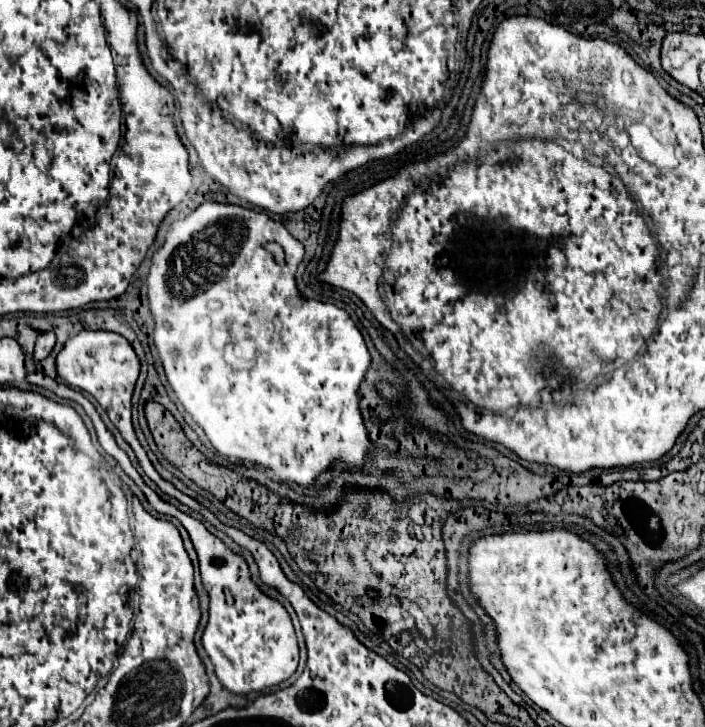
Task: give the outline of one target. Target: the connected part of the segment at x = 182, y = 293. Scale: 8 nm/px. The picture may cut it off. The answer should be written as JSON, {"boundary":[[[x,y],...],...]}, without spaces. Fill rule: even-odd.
{"boundary":[[[204,202],[184,220],[174,222],[168,228],[164,246],[154,254],[152,268],[148,274],[148,302],[156,322],[154,328],[154,344],[160,352],[160,360],[166,370],[166,378],[172,384],[178,400],[192,414],[192,418],[206,432],[210,442],[222,456],[236,458],[240,461],[258,462],[270,466],[278,480],[282,482],[300,482],[310,484],[322,472],[322,468],[340,462],[340,468],[366,468],[370,462],[372,446],[368,434],[364,432],[360,408],[358,408],[358,386],[370,366],[370,354],[360,330],[354,326],[350,316],[336,308],[334,304],[324,304],[318,300],[304,300],[298,294],[294,272],[304,258],[304,246],[276,220],[272,220],[262,210],[252,210],[236,204],[220,204],[220,202]]]}

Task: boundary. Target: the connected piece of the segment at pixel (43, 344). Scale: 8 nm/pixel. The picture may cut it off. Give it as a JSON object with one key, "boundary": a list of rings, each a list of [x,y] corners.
{"boundary":[[[44,332],[44,334],[38,338],[38,342],[36,342],[36,354],[34,354],[34,358],[36,358],[36,360],[44,360],[44,358],[50,354],[50,350],[54,348],[54,344],[56,344],[54,332]]]}

